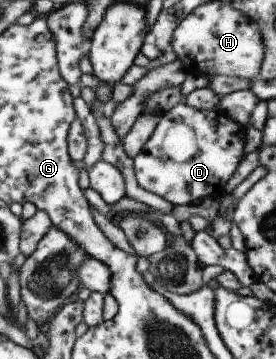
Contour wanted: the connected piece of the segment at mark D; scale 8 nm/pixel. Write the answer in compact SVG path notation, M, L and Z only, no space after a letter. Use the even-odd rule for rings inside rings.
M182 100L161 115L156 130L140 154L134 156L138 186L174 206L188 206L204 198L221 198L224 186L245 156L245 128L218 108L196 110Z

